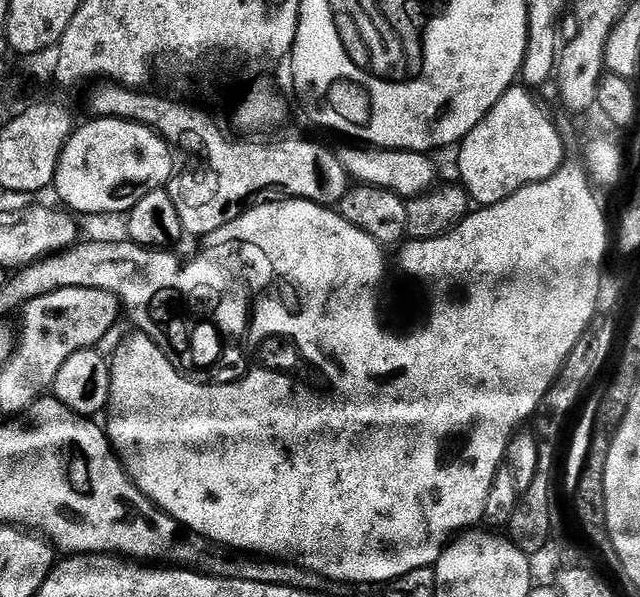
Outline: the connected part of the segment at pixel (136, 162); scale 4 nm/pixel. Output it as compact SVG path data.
M94 117L93 122L85 122L76 127L73 135L67 140L59 156L52 189L61 197L60 205L68 208L74 215L81 214L121 214L128 215L129 209L147 192L168 187L169 179L175 173L174 151L168 142L151 128L134 122L124 122L121 118Z

